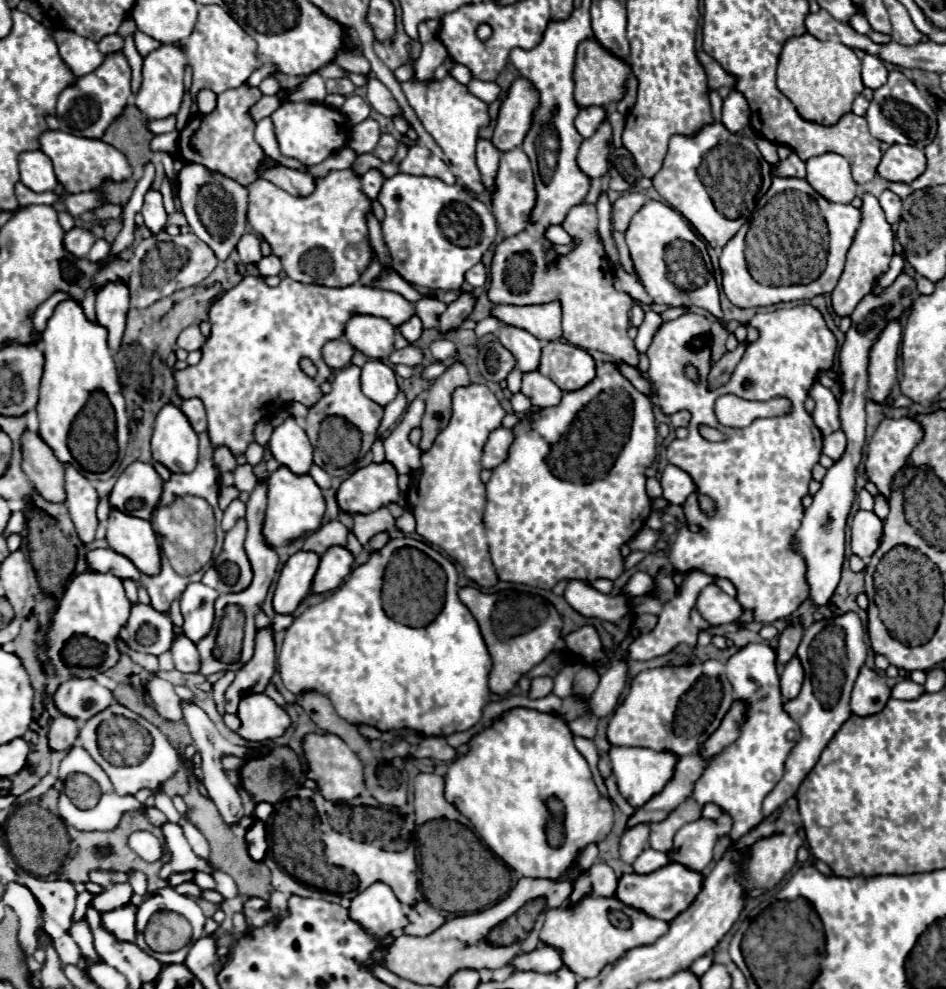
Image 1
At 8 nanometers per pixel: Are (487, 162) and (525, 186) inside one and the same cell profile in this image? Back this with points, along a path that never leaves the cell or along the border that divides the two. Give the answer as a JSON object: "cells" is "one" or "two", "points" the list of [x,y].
{"cells":"two","points":[[488,193],[491,193],[493,190],[495,190],[495,176],[498,172],[499,160],[501,159],[501,152]]}

